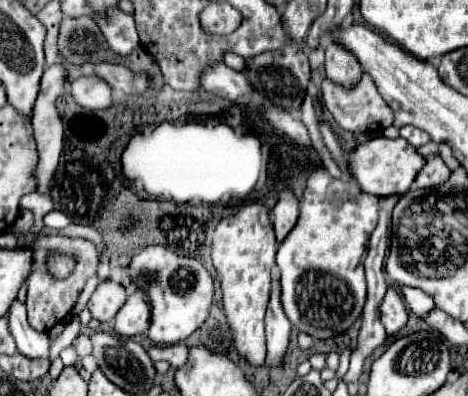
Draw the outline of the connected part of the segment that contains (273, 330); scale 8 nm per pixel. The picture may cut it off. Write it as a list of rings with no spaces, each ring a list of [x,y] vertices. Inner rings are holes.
[[[274,268],[272,292],[270,292],[270,302],[266,310],[266,338],[268,338],[266,366],[282,364],[284,354],[288,350],[290,330],[292,330],[292,324],[288,322],[280,302],[280,274],[278,274],[278,268]]]

